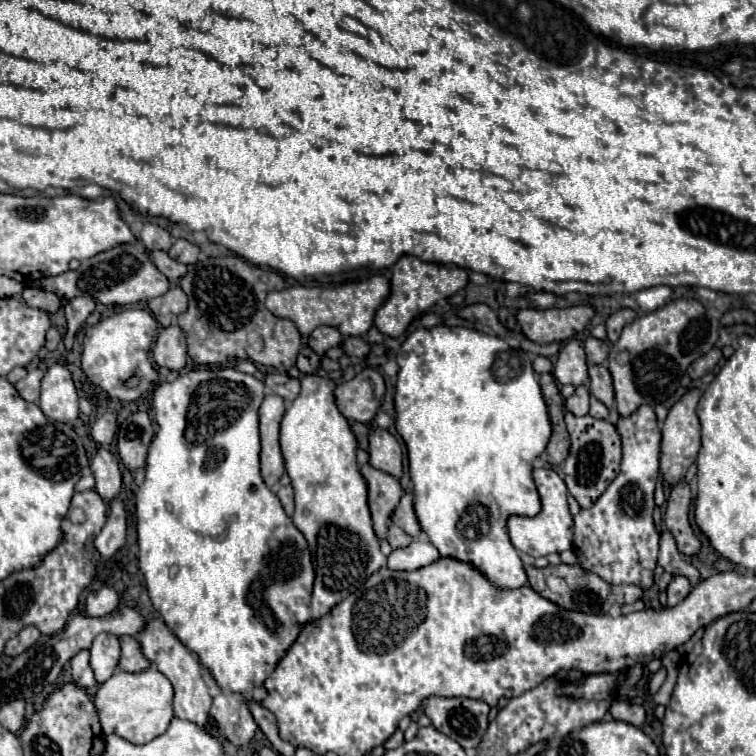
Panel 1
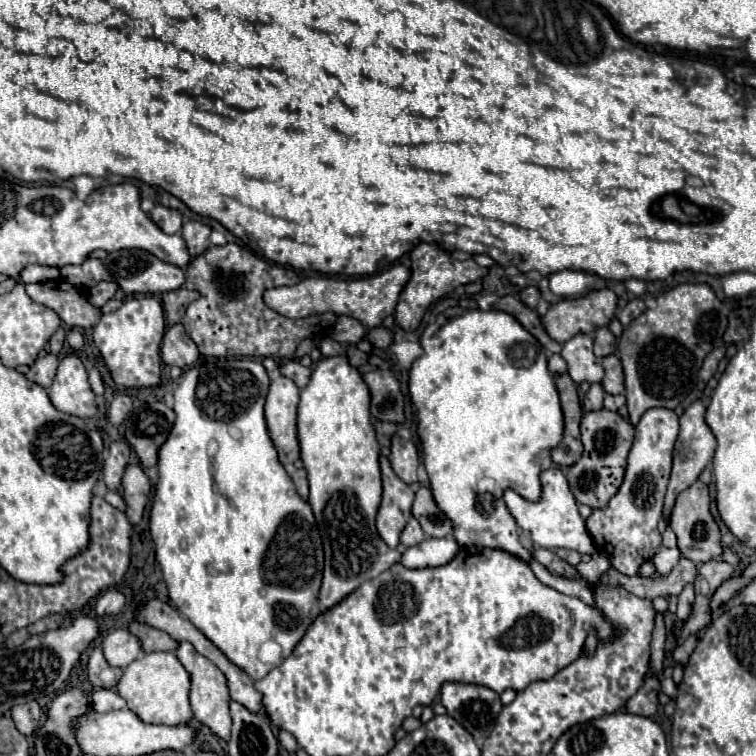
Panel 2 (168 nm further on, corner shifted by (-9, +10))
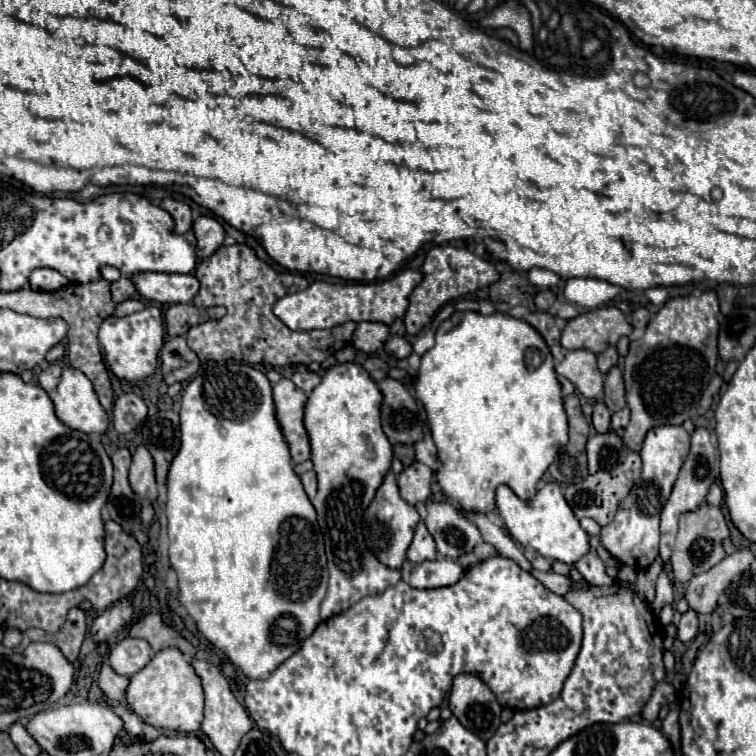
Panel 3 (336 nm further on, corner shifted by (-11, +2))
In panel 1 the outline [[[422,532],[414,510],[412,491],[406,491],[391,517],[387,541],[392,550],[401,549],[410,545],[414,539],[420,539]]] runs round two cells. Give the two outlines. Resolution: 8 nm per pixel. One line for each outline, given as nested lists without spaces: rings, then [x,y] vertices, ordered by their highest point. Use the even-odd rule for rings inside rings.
[[[406,491],[391,517],[391,524],[401,527],[413,539],[422,537],[423,529],[414,510],[412,491]]]
[[[389,524],[387,541],[390,544],[390,547],[392,547],[392,550],[407,547],[413,540],[413,537],[410,537],[408,533],[405,533],[401,527],[398,527],[395,524]]]

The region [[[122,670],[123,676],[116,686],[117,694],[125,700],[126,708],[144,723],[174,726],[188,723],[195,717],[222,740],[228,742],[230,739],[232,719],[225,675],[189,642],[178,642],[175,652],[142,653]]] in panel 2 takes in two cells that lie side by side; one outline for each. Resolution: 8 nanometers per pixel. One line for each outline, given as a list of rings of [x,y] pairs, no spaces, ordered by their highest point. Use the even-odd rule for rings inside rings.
[[[178,642],[175,655],[190,675],[190,707],[195,719],[206,725],[210,731],[216,733],[222,740],[228,742],[232,719],[229,710],[230,696],[225,675],[210,659],[196,651],[189,642]]]
[[[175,652],[142,653],[122,670],[123,676],[116,686],[117,694],[125,700],[126,708],[144,723],[174,726],[188,723],[194,717],[190,707],[190,675]]]

